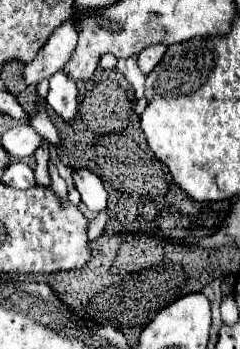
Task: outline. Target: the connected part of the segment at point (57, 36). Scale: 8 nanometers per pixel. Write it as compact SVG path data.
M69 21L63 23L61 29L55 29L45 47L33 59L33 63L25 65L21 75L25 85L37 85L39 81L51 79L53 73L61 71L63 65L69 61L75 43L77 43L77 31L73 25L69 25Z

